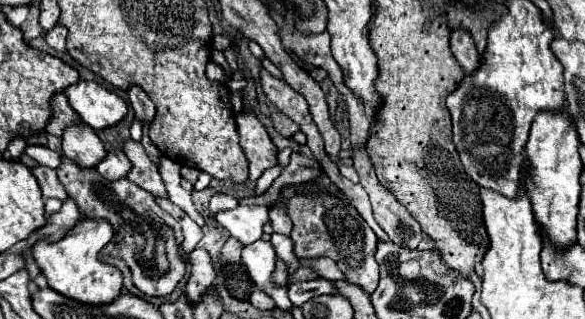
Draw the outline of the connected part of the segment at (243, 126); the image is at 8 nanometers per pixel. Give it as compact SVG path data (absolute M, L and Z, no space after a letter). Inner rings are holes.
M251 111L239 113L235 121L241 137L241 149L249 165L249 178L257 181L265 170L277 165L277 149L271 143L265 127Z

